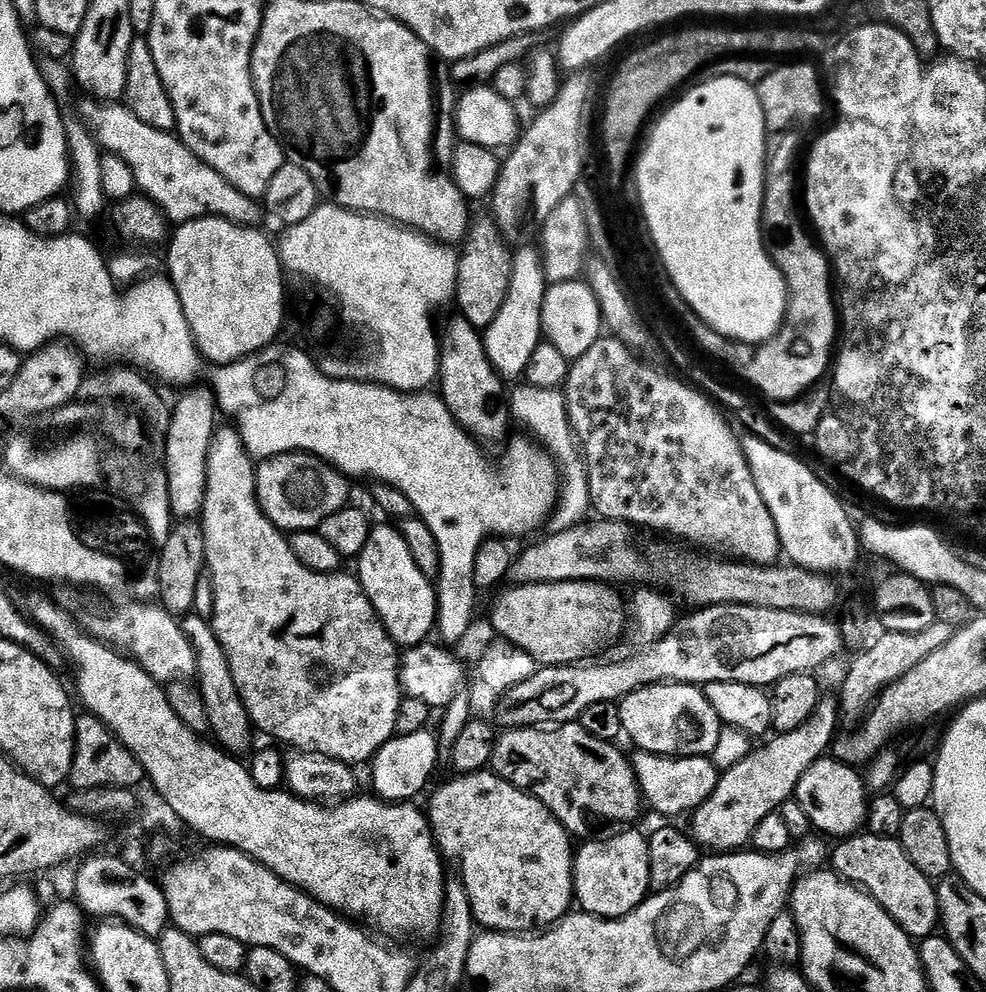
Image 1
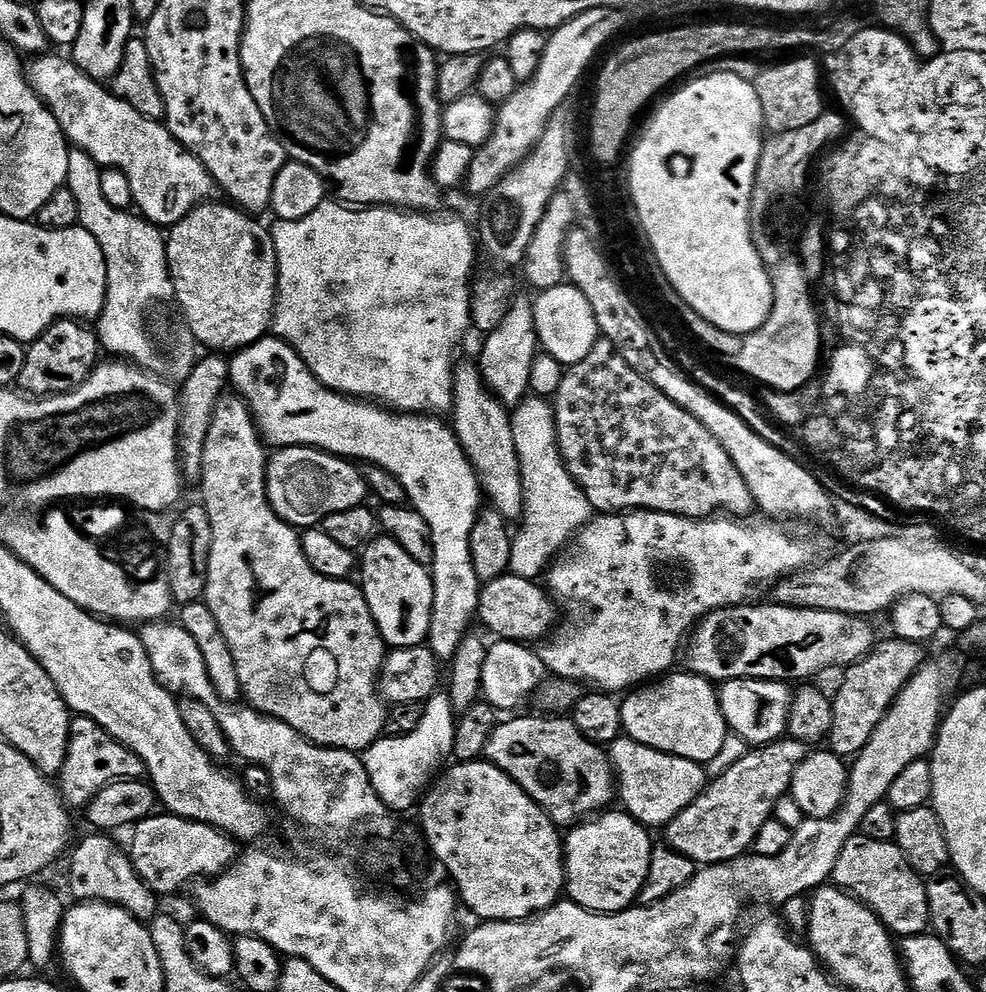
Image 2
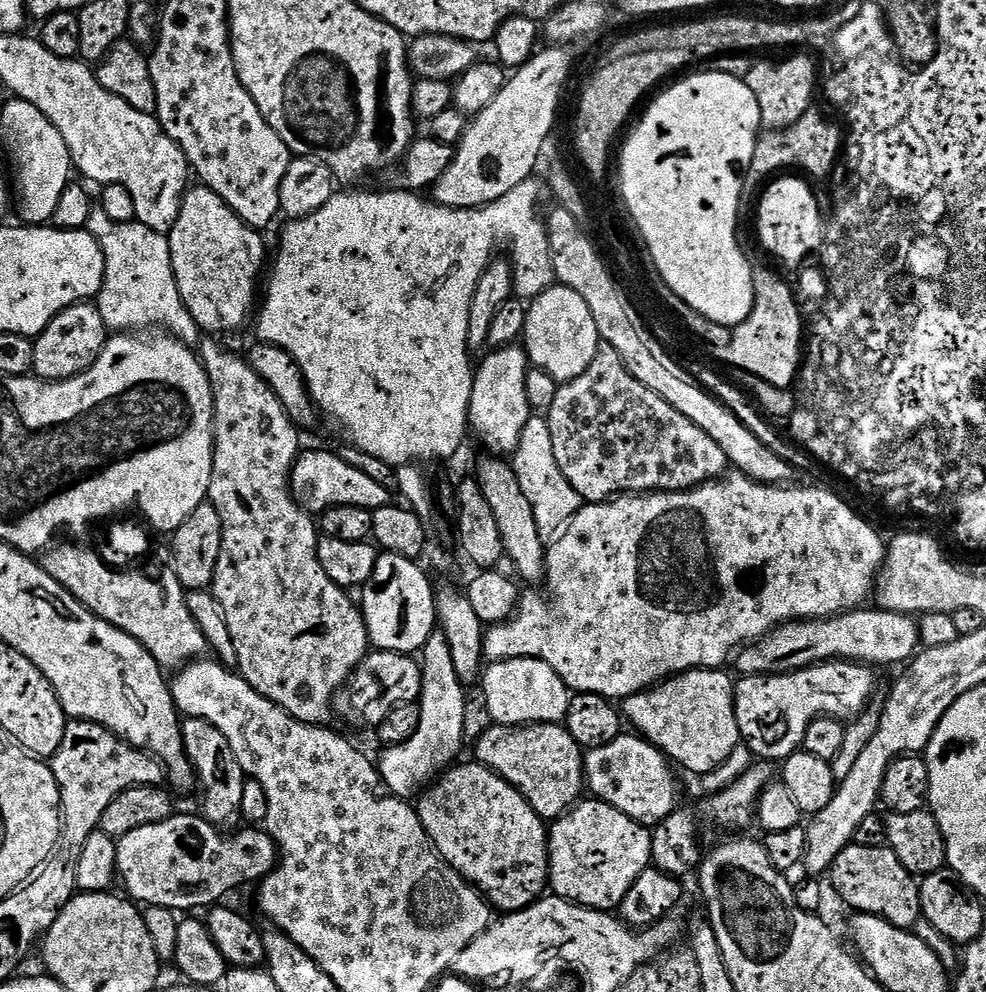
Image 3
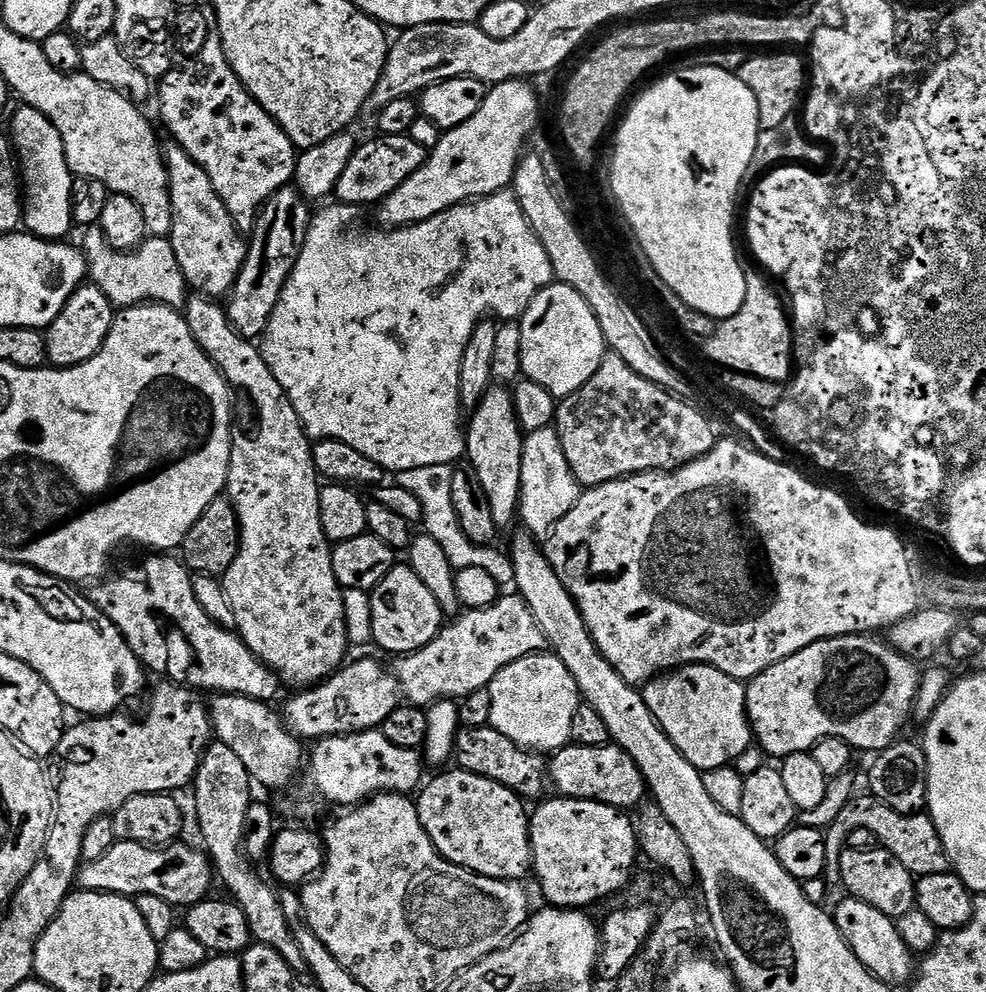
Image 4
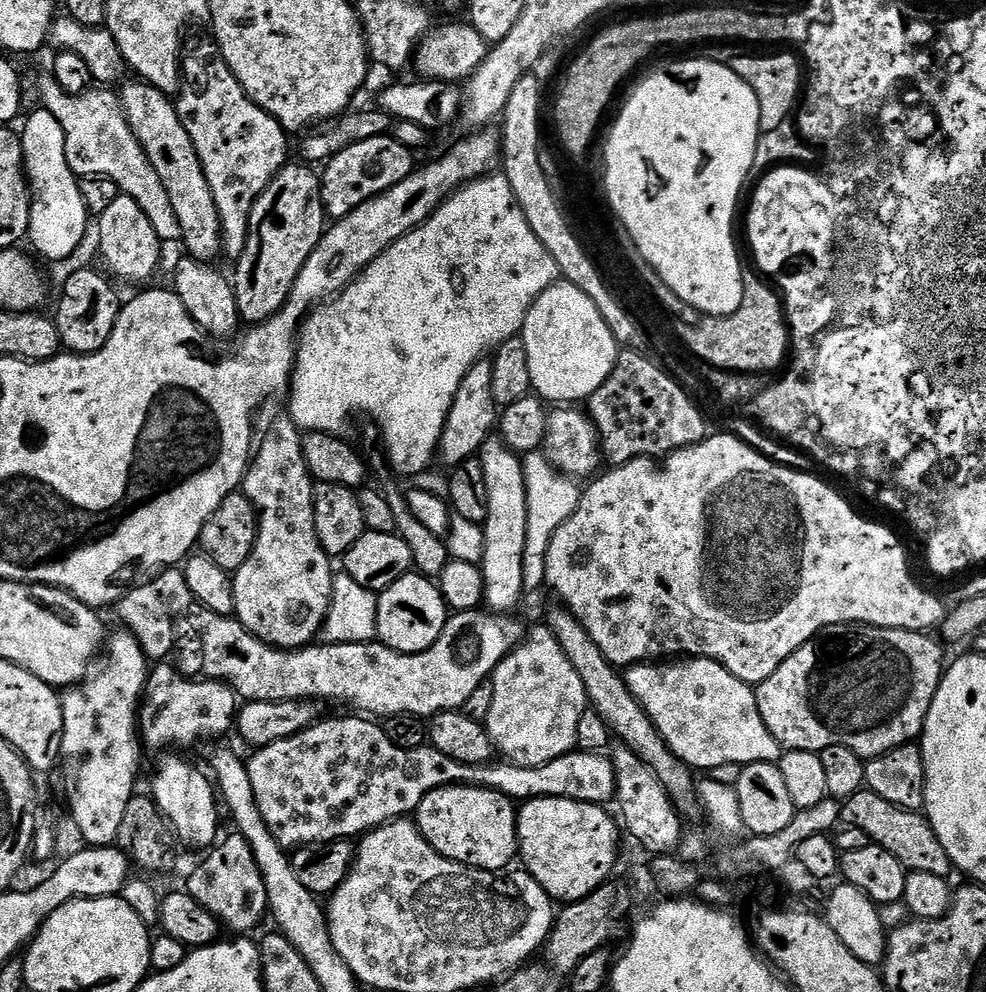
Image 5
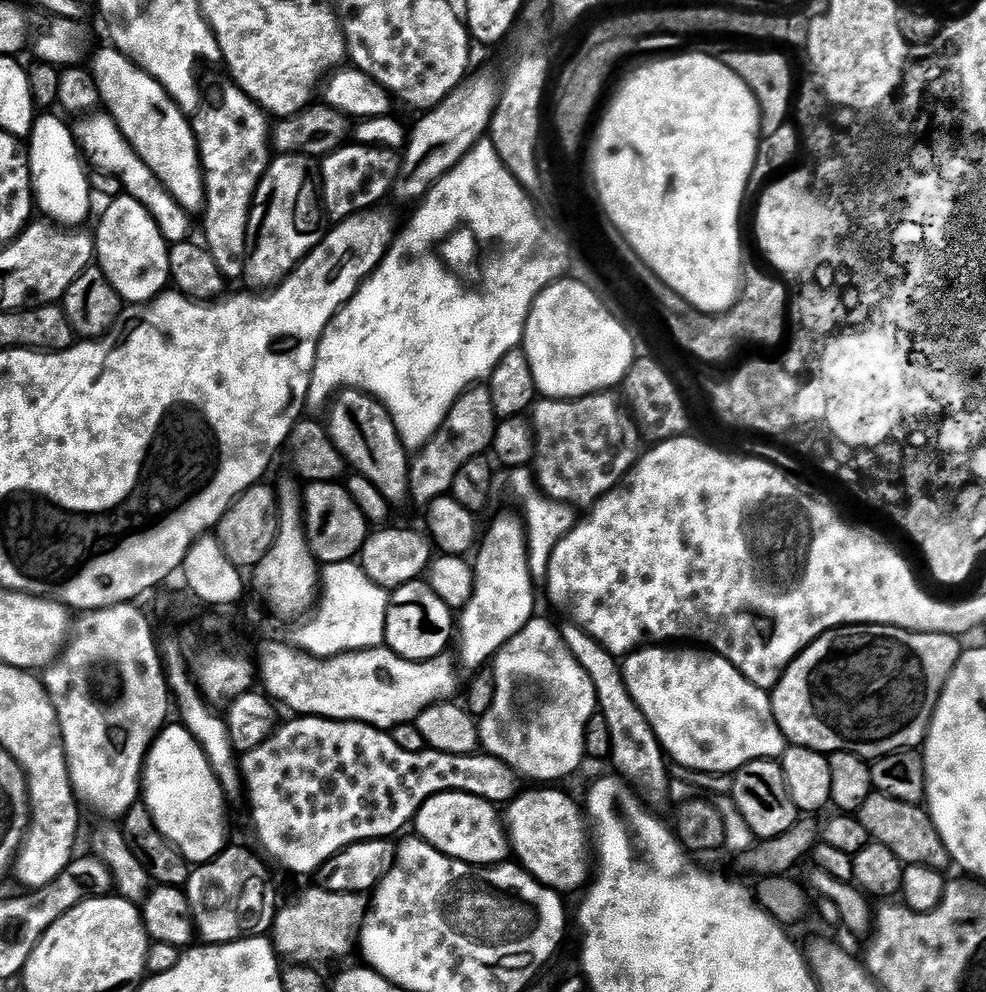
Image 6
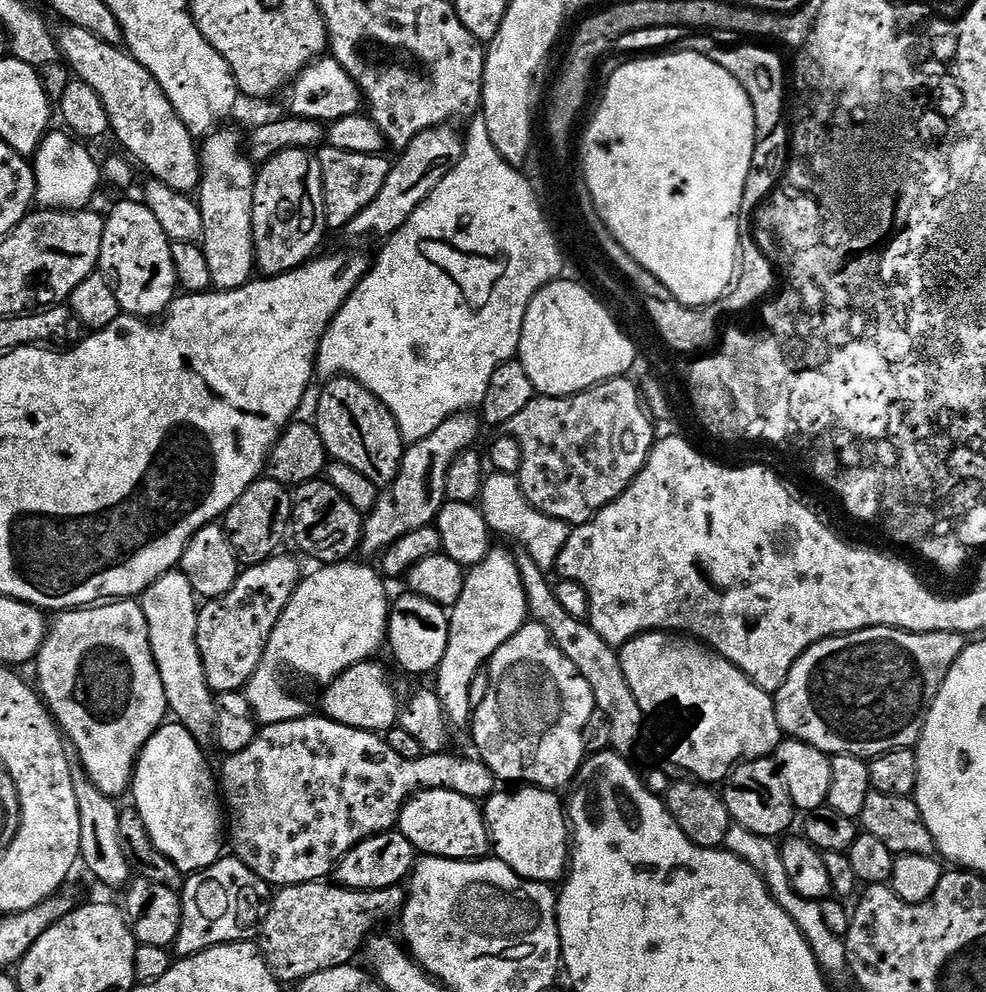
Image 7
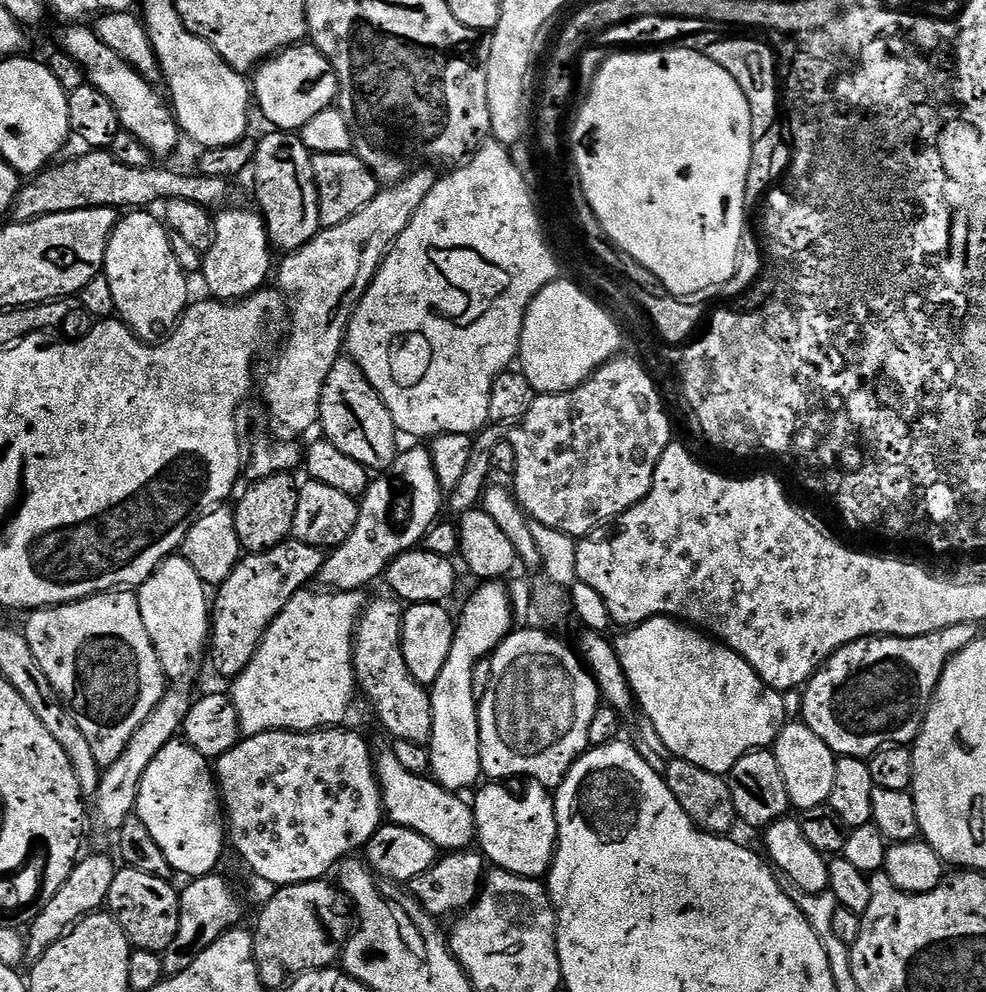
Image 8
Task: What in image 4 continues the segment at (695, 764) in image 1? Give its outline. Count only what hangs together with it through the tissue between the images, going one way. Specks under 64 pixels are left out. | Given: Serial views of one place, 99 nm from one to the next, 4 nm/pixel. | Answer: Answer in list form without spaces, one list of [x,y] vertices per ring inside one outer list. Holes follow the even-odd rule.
[[[575,742],[561,748],[550,760],[550,784],[553,789],[557,788],[560,791],[557,793],[561,797],[569,800],[593,800],[621,810],[629,810],[628,808],[634,807],[643,796],[646,796],[644,776],[640,773],[634,758],[630,758],[630,754],[626,754],[611,742],[605,744],[602,748],[580,746]]]

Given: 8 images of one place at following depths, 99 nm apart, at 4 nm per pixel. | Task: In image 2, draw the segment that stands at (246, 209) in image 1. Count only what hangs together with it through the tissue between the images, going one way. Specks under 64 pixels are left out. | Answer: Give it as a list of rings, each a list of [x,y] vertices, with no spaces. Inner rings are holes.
[[[44,54],[31,61],[32,68],[30,64],[26,75],[31,83],[32,89],[34,89],[34,91],[40,96],[40,99],[44,101],[45,106],[52,111],[54,118],[58,122],[58,126],[63,130],[64,135],[68,137],[69,141],[71,141],[77,149],[84,151],[90,156],[90,158],[96,160],[101,169],[117,168],[119,172],[126,174],[126,178],[130,182],[130,190],[132,191],[132,198],[135,207],[137,209],[140,207],[138,212],[141,217],[157,226],[171,226],[179,222],[182,217],[190,215],[190,213],[193,212],[199,205],[211,201],[213,197],[215,197],[212,195],[217,195],[218,189],[216,186],[216,180],[213,176],[211,176],[211,174],[204,169],[202,162],[195,156],[195,154],[193,154],[193,152],[190,152],[188,149],[182,147],[182,145],[174,139],[171,132],[168,131],[167,127],[165,127],[161,121],[151,120],[142,114],[138,114],[138,110],[134,110],[132,106],[118,99],[115,92],[109,90],[103,83],[92,80],[83,70],[77,68],[76,65],[72,63],[71,59],[64,57],[63,60],[60,56],[52,55],[53,54]]]

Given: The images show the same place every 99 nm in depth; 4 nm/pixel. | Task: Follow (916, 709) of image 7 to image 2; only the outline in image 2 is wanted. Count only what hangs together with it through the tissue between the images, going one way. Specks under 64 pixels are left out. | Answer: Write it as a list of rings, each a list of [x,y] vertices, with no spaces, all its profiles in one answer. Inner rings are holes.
[[[726,680],[719,685],[720,709],[726,718],[729,729],[742,737],[750,746],[773,744],[785,739],[788,730],[788,716],[792,712],[793,689],[787,683],[778,680]]]

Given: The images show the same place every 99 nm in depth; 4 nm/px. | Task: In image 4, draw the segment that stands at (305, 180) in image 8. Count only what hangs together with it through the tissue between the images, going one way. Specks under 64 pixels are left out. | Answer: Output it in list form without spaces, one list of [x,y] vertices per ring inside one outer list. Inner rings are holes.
[[[289,186],[275,192],[256,217],[250,232],[252,240],[250,236],[244,256],[244,266],[226,304],[230,322],[238,334],[247,340],[255,341],[263,337],[270,322],[270,314],[274,314],[278,298],[282,298],[282,290],[294,270],[294,262],[298,262],[298,254],[306,242],[308,226],[312,222],[314,212],[308,207],[309,201],[295,187]]]

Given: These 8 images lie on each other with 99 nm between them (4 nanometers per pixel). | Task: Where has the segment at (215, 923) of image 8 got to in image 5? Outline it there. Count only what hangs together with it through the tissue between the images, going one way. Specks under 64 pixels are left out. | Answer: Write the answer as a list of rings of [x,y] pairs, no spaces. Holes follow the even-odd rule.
[[[231,834],[215,845],[216,856],[208,856],[192,872],[186,884],[186,890],[210,914],[214,914],[225,929],[232,934],[252,934],[269,915],[268,891],[266,882],[262,882],[262,870],[258,870],[258,862],[246,838],[239,834]]]

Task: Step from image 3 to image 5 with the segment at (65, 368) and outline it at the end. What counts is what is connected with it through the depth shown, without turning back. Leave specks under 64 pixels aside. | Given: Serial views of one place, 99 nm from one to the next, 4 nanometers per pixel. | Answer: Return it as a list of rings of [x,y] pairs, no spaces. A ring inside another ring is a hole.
[[[80,268],[77,272],[70,273],[64,284],[64,293],[60,296],[60,305],[54,311],[54,319],[61,345],[69,353],[87,354],[102,350],[114,330],[114,322],[118,322],[122,299],[111,284],[113,281],[101,272],[95,272],[92,268]]]

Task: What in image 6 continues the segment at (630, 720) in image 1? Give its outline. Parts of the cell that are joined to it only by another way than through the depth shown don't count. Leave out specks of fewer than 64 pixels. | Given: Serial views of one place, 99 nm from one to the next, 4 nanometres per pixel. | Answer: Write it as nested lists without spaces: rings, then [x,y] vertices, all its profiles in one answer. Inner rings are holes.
[[[645,646],[623,657],[622,671],[625,686],[628,687],[629,693],[637,706],[639,706],[642,714],[648,719],[649,726],[652,728],[660,747],[669,757],[672,755],[682,767],[689,768],[692,772],[728,772],[727,774],[735,774],[739,768],[755,760],[779,761],[780,757],[783,756],[786,741],[782,730],[776,725],[769,693],[765,689],[750,683],[733,664],[726,658],[716,655],[715,652],[701,650],[696,646]]]

